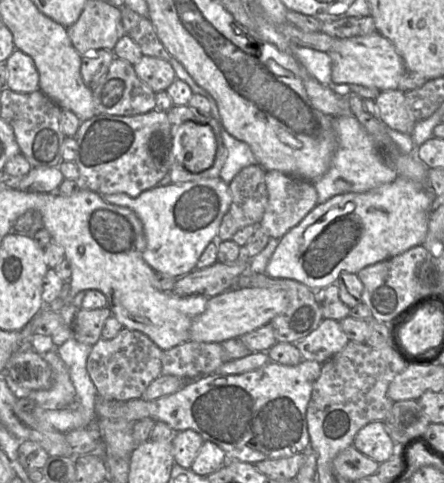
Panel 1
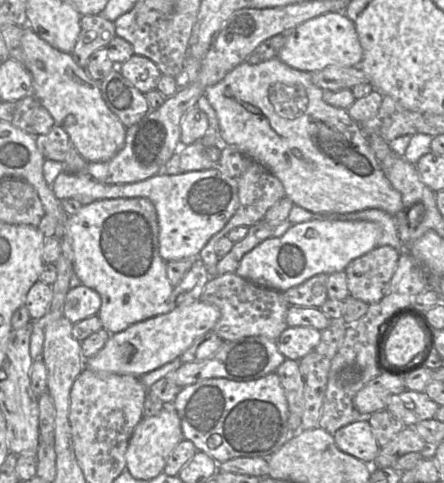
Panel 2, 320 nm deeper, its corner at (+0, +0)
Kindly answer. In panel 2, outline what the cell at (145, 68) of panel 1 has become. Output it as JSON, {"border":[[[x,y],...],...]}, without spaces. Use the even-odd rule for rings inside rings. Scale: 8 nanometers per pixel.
{"border":[[[137,54],[117,65],[117,68],[123,77],[143,94],[157,89],[158,81],[162,75],[154,62]]]}

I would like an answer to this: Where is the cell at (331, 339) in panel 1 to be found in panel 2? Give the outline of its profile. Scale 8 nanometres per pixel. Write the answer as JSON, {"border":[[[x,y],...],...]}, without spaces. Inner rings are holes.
{"border":[[[287,327],[276,340],[278,350],[286,359],[299,361],[320,342],[321,331],[313,327]]]}

